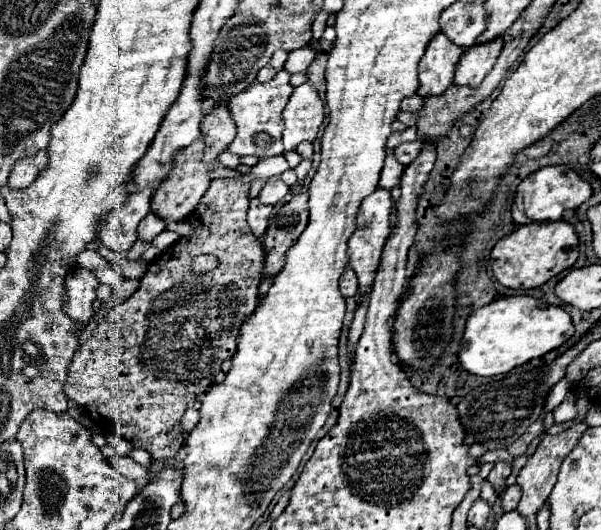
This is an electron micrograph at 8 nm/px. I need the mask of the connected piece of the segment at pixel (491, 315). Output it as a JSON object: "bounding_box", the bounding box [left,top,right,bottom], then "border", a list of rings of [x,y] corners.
{"bounding_box":[459,295,575,375],"border":[[[529,295],[501,297],[469,315],[459,361],[473,375],[501,375],[561,347],[573,333],[575,327],[571,323],[571,315],[565,309],[541,305]]]}

